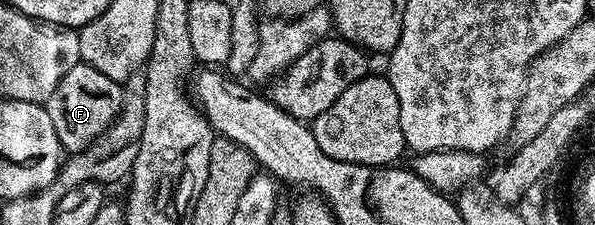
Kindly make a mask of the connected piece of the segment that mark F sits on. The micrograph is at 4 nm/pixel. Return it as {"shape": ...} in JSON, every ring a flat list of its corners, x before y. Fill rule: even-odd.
{"shape":[[83,63,70,67,70,71,62,75,62,83,54,87,54,95,50,95,46,103,50,123,54,123,54,131,58,131,62,147,69,154,74,154,98,139,98,135,106,132,120,116,123,94,123,84,110,79,110,75,102,75,102,71]]}

